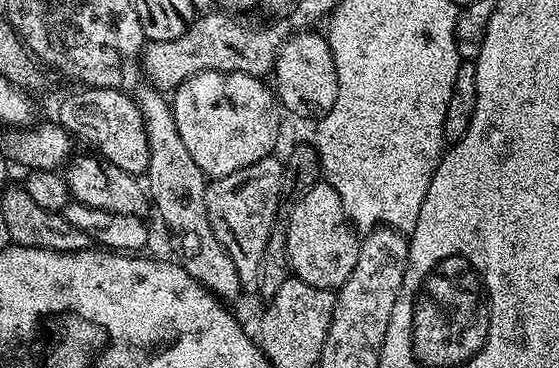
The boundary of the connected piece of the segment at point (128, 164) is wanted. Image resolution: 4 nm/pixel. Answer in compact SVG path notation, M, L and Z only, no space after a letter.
M80 87L60 105L55 120L77 142L85 141L104 161L122 167L122 171L144 175L150 163L150 147L146 139L144 120L135 100L122 89L90 89Z

